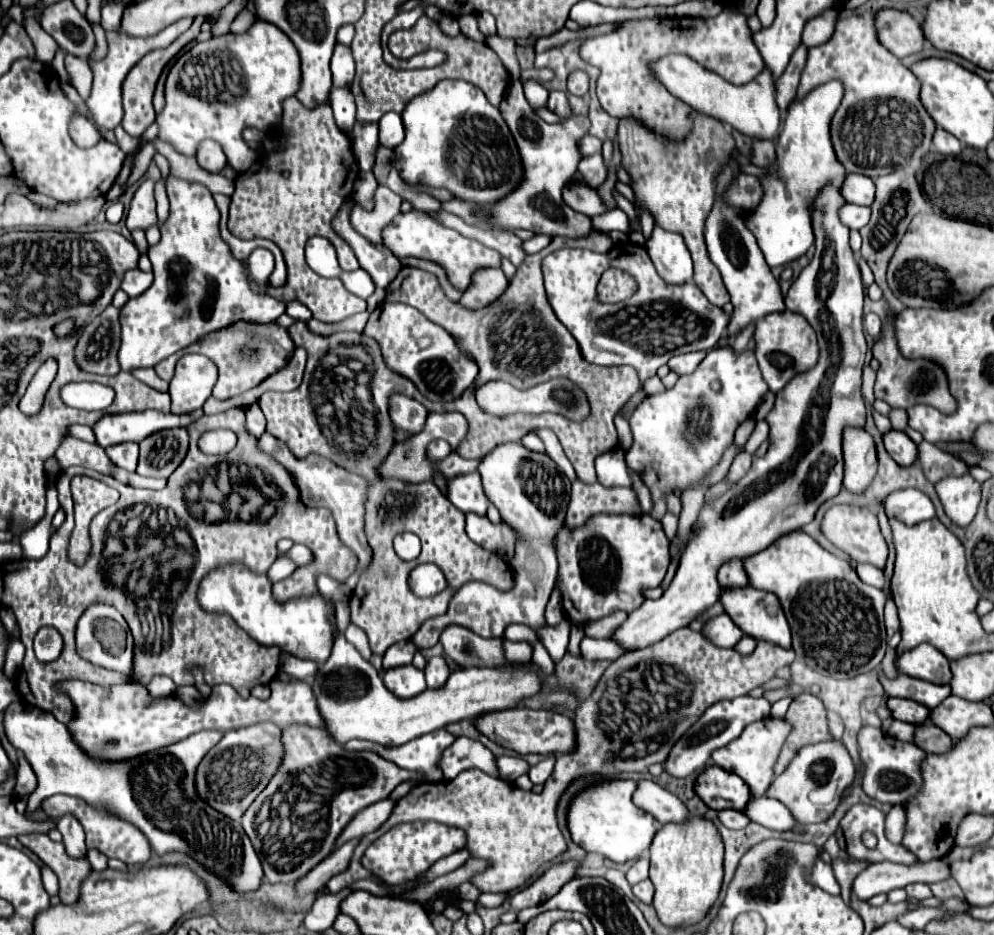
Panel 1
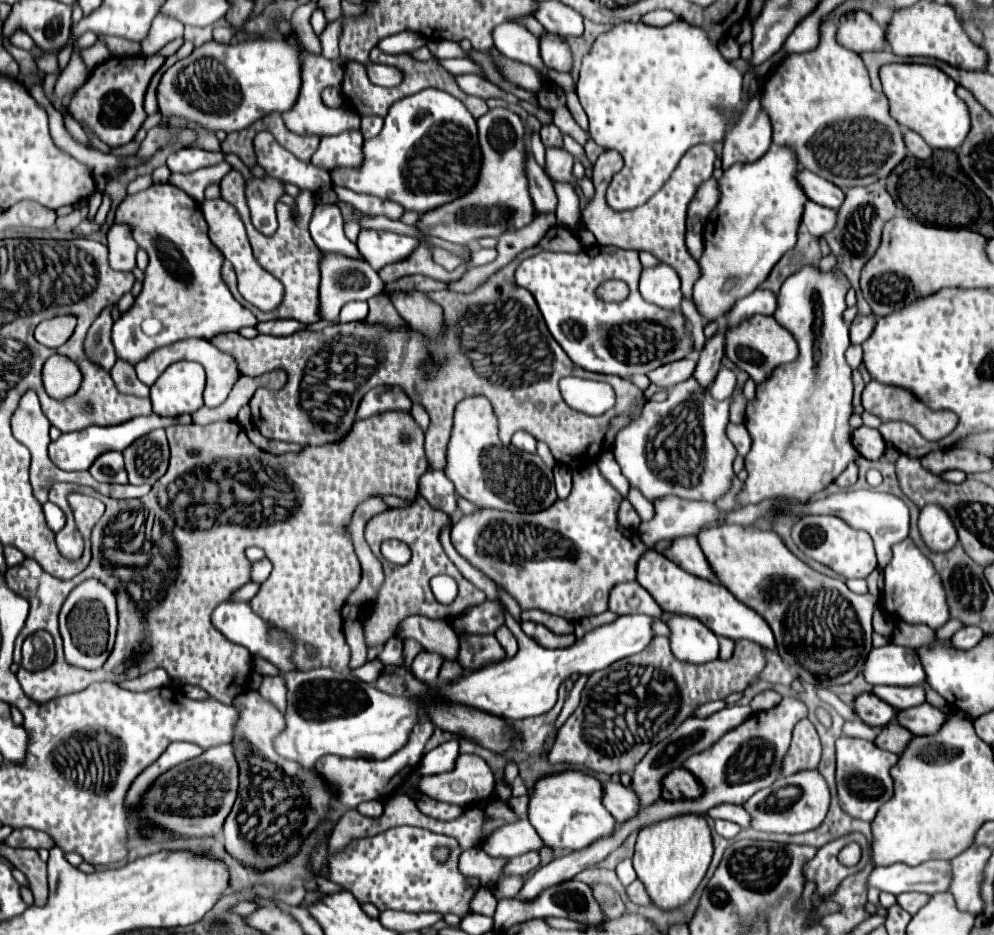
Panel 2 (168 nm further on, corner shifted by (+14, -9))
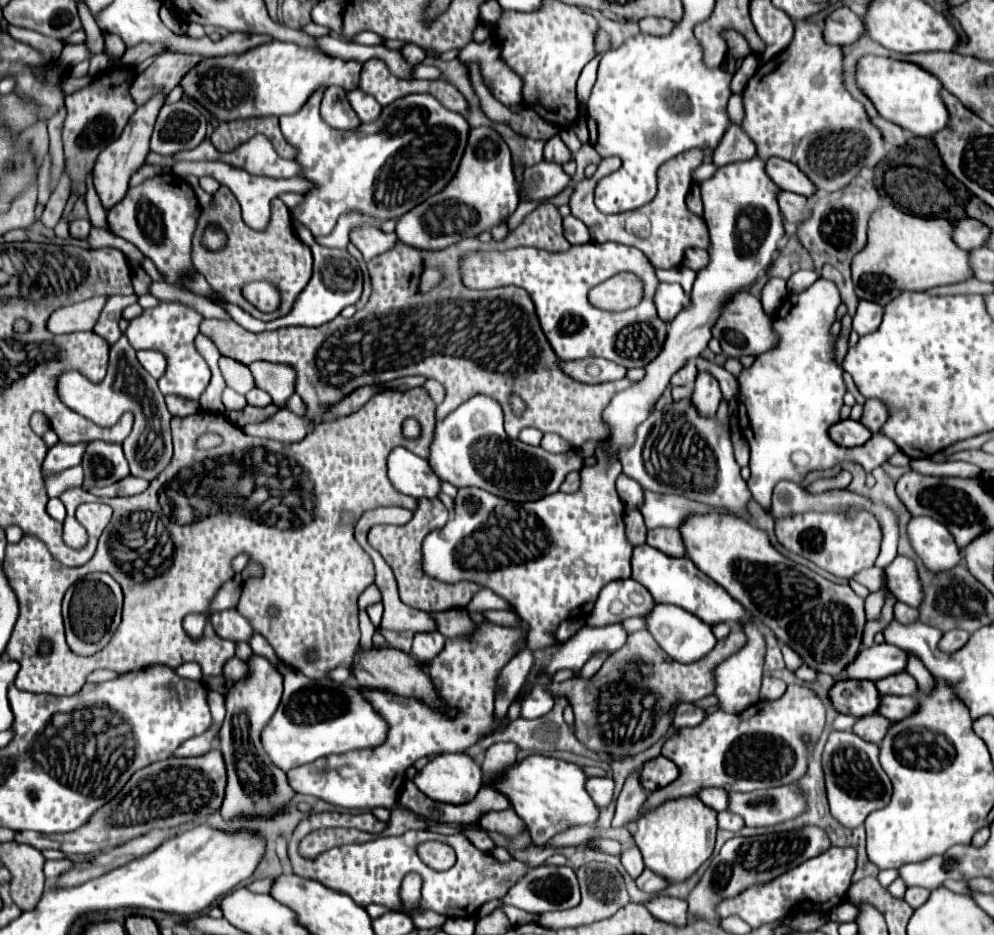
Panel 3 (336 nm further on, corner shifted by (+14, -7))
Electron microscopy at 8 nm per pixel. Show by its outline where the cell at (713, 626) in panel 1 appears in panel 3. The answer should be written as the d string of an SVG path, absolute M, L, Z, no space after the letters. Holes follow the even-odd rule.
M657 604L653 606L653 610L645 616L645 624L647 630L653 634L653 638L657 640L657 644L677 662L681 664L691 664L697 658L703 658L715 644L717 638L711 632L711 626L701 622L697 616L689 614L683 608L677 608L673 604Z

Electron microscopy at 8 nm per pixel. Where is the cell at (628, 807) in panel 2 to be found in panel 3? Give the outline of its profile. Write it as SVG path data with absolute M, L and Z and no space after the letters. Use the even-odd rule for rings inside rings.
M595 776L595 778L587 778L585 788L589 790L589 796L593 798L593 802L601 808L607 806L613 798L613 780L605 778L605 776Z

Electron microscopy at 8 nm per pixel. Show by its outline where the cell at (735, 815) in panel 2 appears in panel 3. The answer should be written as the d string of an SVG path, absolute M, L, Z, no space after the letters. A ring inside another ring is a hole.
M701 790L699 798L703 804L711 806L717 812L727 810L727 792L725 790Z

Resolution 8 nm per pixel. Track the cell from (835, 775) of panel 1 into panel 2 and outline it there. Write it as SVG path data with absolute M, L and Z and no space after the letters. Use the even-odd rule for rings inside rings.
M801 770L793 776L779 778L769 788L763 788L745 802L745 810L751 814L751 828L761 832L783 832L783 834L799 834L817 828L829 810L831 792L825 784L825 778L819 770Z

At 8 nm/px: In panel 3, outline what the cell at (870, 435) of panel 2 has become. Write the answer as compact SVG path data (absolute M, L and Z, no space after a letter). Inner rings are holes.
M847 418L847 420L835 422L829 428L829 438L833 438L833 442L843 448L857 448L871 438L871 432L861 422Z

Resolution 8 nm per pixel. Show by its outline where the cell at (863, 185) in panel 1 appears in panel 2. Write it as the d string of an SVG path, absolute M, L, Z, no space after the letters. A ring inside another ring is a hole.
M809 170L799 172L799 184L803 186L807 198L821 206L837 210L845 202L845 192L841 188L829 184L825 178L821 178Z

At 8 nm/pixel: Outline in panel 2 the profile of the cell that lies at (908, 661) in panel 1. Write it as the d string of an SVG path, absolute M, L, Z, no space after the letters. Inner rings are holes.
M897 644L873 648L863 674L871 686L919 686L927 680L919 654Z

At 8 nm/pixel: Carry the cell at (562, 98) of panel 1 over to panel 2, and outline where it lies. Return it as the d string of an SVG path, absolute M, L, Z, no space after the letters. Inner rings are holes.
M543 124L541 126L541 140L545 146L563 146L563 136L555 124Z

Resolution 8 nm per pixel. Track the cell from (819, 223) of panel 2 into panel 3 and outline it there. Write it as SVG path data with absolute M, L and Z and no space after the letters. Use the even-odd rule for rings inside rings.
M781 190L777 194L777 202L779 202L779 208L783 212L785 222L789 222L789 224L797 224L799 226L811 212L809 200L805 196L801 196L801 194L793 194L793 192Z

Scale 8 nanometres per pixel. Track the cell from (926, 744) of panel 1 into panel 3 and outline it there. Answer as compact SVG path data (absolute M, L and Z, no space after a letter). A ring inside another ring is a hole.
M871 714L871 716L865 716L865 718L857 718L855 726L853 726L853 732L857 736L861 736L863 740L867 742L875 742L879 744L885 736L885 730L891 726L891 722L887 718L883 718L881 714Z

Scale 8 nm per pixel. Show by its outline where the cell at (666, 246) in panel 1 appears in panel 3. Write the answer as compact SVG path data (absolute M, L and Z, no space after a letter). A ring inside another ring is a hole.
M661 282L655 294L655 304L659 318L669 324L685 306L689 306L689 296L683 292L679 284Z

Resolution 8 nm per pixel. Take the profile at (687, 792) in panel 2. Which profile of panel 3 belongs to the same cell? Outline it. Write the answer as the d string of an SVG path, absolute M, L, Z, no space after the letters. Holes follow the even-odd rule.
M663 756L645 762L641 768L641 786L651 792L671 784L675 778L677 778L677 766L673 766L673 762Z

